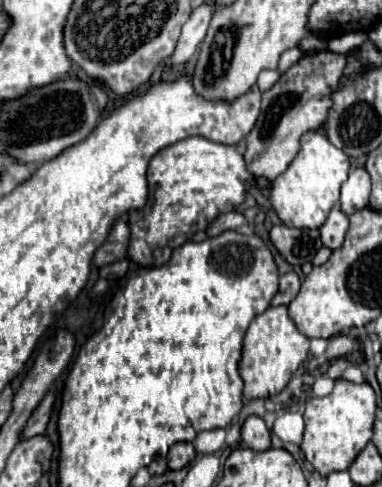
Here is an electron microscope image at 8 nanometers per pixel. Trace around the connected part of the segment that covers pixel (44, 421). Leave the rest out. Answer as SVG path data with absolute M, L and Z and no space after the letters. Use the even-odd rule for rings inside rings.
M48 393L40 405L34 409L34 413L30 415L26 427L22 429L22 435L20 435L20 441L24 441L26 437L36 437L36 435L44 435L46 431L46 425L48 425L48 419L50 419L50 411L52 411L52 405L54 405L54 393Z

